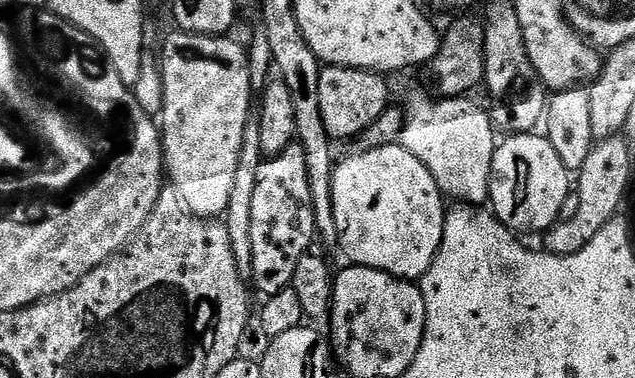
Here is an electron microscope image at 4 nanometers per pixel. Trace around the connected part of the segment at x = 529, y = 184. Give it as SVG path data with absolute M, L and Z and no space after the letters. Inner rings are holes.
M518 135L494 151L494 174L490 177L489 204L492 212L507 229L515 234L539 233L559 224L562 208L572 197L572 173L560 163L556 147L539 135ZM571 177L571 181L570 181Z

